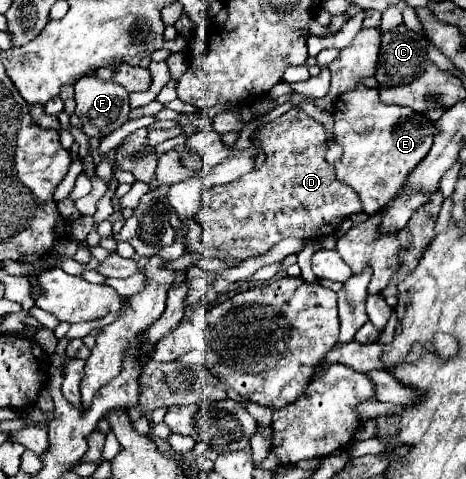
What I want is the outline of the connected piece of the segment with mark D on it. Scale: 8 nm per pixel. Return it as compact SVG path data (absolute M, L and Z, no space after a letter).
M294 108L266 123L255 132L253 141L260 144L266 155L262 166L230 184L216 186L206 194L202 194L202 208L198 212L198 222L202 224L202 242L210 258L226 262L246 260L250 256L266 254L274 244L278 244L286 236L298 236L308 240L332 236L336 234L344 218L348 218L352 212L362 210L358 194L336 178L334 164L328 164L324 158L328 150L324 126L306 116L302 110Z

